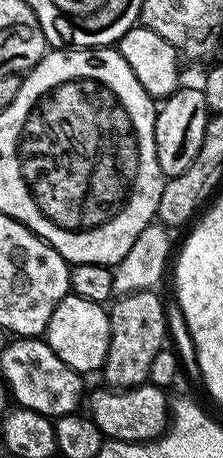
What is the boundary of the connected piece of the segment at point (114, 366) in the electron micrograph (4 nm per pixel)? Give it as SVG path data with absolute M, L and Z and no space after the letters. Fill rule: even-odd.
M156 291L127 292L118 295L108 309L111 322L111 342L103 369L106 385L117 390L135 388L149 379L151 362L155 354L166 347L165 340L165 304L157 297Z

